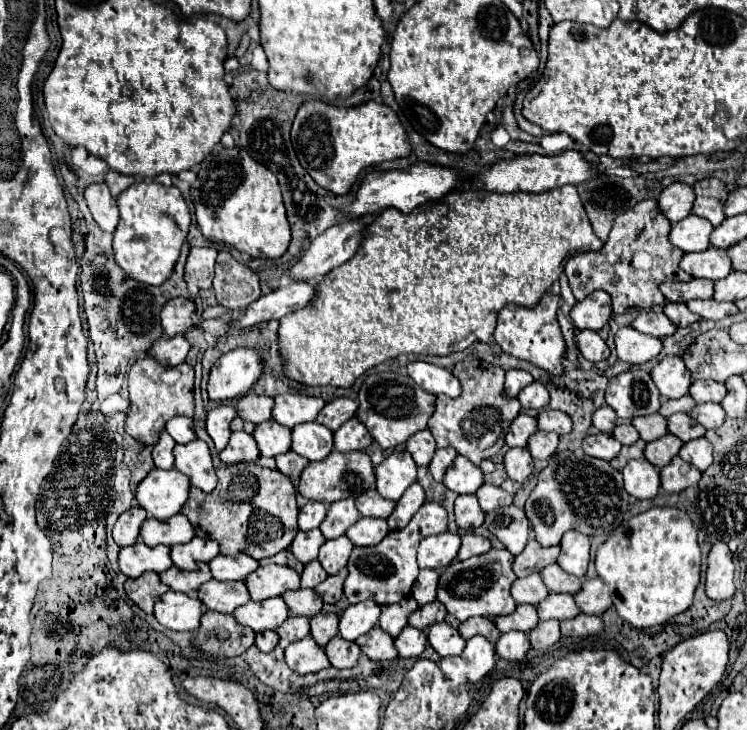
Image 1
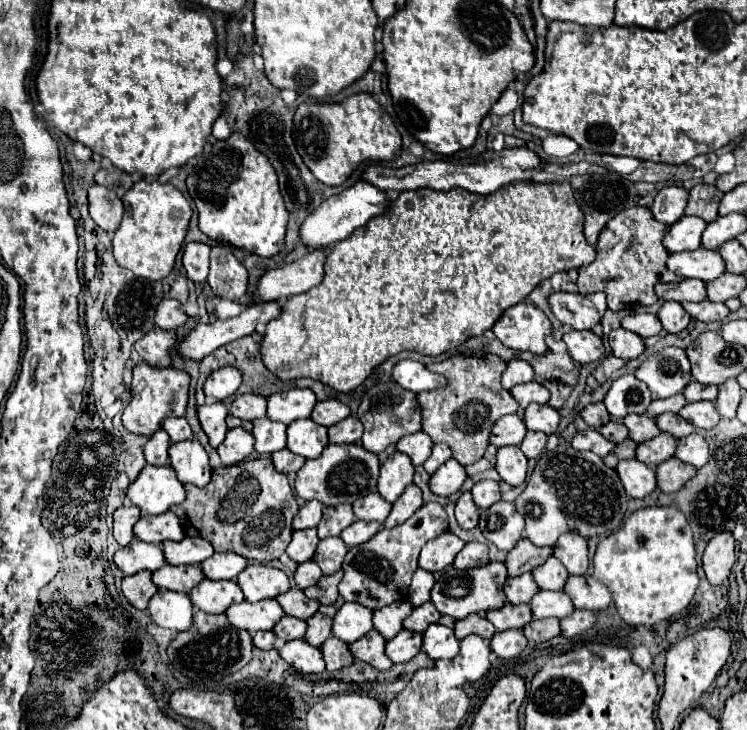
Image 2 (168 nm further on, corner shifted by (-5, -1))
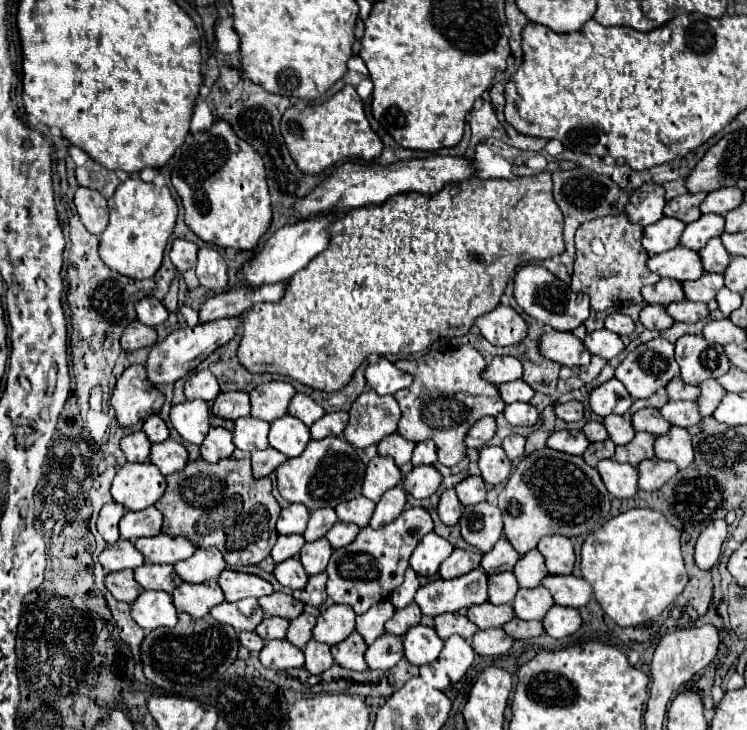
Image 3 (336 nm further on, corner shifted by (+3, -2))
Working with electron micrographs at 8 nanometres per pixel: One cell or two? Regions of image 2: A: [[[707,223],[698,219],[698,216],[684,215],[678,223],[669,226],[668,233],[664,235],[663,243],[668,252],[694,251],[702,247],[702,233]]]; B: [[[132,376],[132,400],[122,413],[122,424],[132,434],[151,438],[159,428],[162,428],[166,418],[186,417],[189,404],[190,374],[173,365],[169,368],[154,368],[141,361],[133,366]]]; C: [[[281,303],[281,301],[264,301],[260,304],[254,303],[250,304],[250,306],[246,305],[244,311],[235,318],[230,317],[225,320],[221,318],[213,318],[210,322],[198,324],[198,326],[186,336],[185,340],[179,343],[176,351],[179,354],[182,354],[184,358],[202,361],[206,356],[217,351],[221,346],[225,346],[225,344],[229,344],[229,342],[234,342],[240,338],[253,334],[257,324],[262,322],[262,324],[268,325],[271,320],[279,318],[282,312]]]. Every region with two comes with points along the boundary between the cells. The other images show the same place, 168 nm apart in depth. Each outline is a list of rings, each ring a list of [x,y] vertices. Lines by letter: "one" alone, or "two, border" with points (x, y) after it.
A: one
B: one
C: one

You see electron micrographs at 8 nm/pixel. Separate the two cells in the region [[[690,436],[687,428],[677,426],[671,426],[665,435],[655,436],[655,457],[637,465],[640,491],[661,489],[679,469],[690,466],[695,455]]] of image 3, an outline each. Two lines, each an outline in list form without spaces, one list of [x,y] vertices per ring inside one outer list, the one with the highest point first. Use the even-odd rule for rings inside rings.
[[[671,426],[665,435],[655,436],[654,455],[686,469],[694,458],[694,449],[687,428]]]
[[[646,459],[637,465],[638,488],[643,492],[657,491],[676,474],[678,466],[663,459]]]

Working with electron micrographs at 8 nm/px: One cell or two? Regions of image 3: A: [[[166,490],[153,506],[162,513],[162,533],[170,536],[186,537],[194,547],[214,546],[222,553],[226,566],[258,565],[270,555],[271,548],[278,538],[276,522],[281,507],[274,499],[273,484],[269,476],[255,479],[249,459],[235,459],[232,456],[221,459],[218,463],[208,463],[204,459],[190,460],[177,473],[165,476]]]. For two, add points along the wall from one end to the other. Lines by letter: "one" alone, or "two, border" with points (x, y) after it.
A: one

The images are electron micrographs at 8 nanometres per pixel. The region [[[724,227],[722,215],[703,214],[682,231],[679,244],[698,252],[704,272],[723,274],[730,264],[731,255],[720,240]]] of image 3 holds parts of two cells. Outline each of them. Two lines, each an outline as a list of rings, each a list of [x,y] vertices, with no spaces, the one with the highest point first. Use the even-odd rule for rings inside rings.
[[[703,214],[693,223],[686,224],[680,236],[680,245],[700,251],[708,244],[709,239],[720,237],[724,232],[725,219],[722,215]]]
[[[720,237],[709,239],[708,244],[697,252],[704,272],[723,274],[731,261],[731,255],[722,245]]]

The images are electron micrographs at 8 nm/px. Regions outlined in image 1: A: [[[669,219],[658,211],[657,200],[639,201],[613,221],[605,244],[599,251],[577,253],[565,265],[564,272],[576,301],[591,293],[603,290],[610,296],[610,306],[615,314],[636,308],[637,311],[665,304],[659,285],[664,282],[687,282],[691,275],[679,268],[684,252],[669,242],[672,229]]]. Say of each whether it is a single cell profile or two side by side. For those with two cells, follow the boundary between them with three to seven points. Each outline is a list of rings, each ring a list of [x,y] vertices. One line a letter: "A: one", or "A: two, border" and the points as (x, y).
A: one

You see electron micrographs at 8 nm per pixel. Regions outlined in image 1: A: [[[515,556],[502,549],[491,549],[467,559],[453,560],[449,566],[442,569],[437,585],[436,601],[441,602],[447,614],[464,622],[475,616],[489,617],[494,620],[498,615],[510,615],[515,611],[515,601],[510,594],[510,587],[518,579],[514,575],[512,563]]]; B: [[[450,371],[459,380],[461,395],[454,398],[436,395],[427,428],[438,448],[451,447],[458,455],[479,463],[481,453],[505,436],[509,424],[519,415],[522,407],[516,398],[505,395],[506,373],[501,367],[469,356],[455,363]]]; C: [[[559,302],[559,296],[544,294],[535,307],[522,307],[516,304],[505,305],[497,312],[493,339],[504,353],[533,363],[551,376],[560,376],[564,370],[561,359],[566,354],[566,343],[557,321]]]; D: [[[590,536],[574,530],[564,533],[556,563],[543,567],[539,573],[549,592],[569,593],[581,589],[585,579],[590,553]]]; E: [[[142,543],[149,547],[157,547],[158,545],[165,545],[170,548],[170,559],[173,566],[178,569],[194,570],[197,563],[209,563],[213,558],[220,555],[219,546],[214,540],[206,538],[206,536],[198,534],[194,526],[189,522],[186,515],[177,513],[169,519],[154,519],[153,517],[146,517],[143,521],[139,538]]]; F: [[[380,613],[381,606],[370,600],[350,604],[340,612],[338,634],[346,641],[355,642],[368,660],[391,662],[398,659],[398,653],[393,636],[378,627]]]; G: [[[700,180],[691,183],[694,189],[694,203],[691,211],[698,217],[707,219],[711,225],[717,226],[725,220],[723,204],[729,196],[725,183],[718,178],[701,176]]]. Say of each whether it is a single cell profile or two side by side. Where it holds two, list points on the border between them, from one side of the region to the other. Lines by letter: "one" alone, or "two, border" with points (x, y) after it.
A: one
B: one
C: one
D: two, border (556, 564), (570, 573), (583, 580)
E: two, border (197, 534), (188, 541), (174, 544), (170, 548)
F: two, border (377, 627), (373, 626), (353, 641)
G: one

